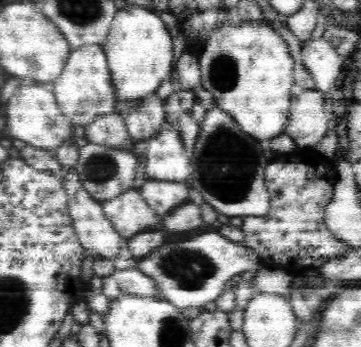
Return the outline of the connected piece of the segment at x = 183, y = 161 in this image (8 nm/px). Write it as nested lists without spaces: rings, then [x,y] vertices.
[[[165,120],[159,129],[160,131],[147,141],[146,174],[148,179],[187,182],[192,166],[179,128]]]

